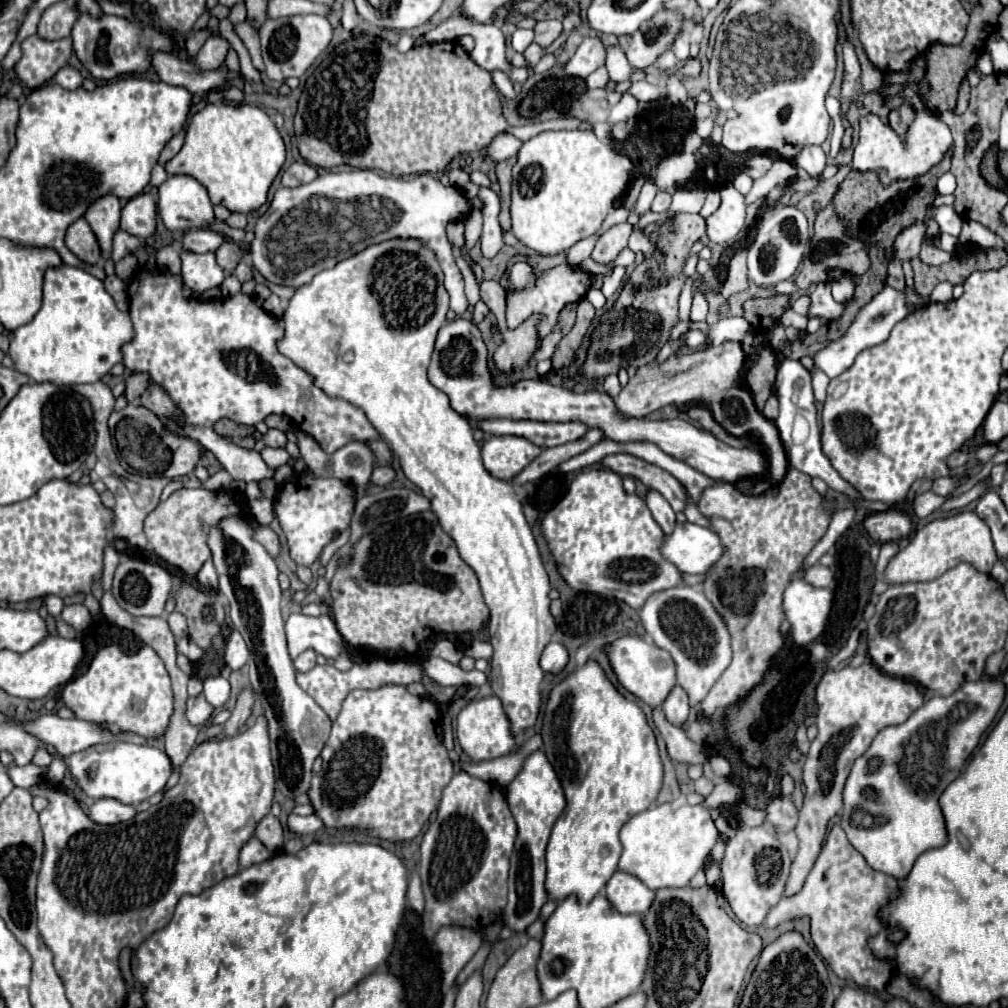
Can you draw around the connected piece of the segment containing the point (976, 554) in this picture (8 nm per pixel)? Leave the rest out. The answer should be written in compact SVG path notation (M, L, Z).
M963 511L953 517L933 519L931 523L921 527L911 543L889 561L885 569L885 581L891 585L909 581L933 581L959 563L969 563L975 565L975 569L979 569L981 573L991 573L997 561L1005 563L1005 559L995 553L989 525L975 511Z

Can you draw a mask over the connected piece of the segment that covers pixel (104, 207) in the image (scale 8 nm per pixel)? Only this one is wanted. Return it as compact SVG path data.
M107 195L107 197L99 197L99 201L93 201L87 209L87 213L83 215L93 233L99 239L103 257L107 259L111 255L111 239L113 233L119 229L119 217L121 217L121 205L119 199L115 195Z

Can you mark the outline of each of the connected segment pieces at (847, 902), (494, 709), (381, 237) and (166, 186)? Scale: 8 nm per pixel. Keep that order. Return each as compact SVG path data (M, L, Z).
M835 825L825 839L825 845L805 879L803 889L795 897L783 897L775 909L767 913L765 927L773 929L781 921L809 915L811 917L811 937L817 951L829 963L829 967L841 979L853 981L859 987L869 987L883 991L887 981L893 977L893 963L879 961L867 947L867 939L883 931L883 923L877 919L877 911L889 903L897 893L897 879L881 871L871 869L863 855L847 841L843 829Z
M485 697L485 699L473 699L469 701L457 715L457 739L461 749L469 755L471 761L479 763L479 761L489 761L489 759L497 759L503 757L507 753L511 753L511 749L515 747L515 739L511 735L509 729L509 719L501 707L499 697Z
M357 169L357 171L341 171L341 173L325 173L319 175L315 181L299 187L279 187L275 197L265 215L259 217L255 225L255 239L251 243L251 257L253 267L271 283L299 287L307 285L315 273L323 269L335 267L339 261L359 253L361 249L381 243L393 237L415 237L427 243L437 253L441 269L445 269L445 289L451 297L451 309L461 315L467 311L469 303L463 291L463 275L455 265L455 257L445 237L445 227L453 219L461 219L469 213L467 199L461 189L457 187L443 187L441 181L429 173L417 175L413 179L399 179L399 177L381 177L371 169Z
M171 175L159 187L157 207L169 231L205 227L213 221L207 189L189 175Z

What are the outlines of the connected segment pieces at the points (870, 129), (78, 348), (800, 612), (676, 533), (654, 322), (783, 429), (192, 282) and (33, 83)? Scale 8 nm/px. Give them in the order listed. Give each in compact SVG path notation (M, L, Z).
M915 113L915 121L909 127L905 143L899 139L899 135L891 127L883 125L877 115L867 115L861 119L859 143L853 155L853 169L877 171L883 183L919 177L943 159L951 143L953 143L953 137L949 127L935 113Z
M47 267L43 283L43 305L39 313L23 327L11 333L9 355L17 371L33 377L37 383L77 385L95 383L121 361L119 347L133 339L129 313L117 309L103 281L91 277L81 267Z
M793 581L783 595L783 609L791 623L791 639L797 645L809 645L827 627L833 603L831 589L819 589L807 581Z
M677 523L671 535L665 535L661 555L681 573L705 573L723 553L719 537L695 523Z
M679 213L671 219L665 219L659 225L653 255L645 257L633 269L631 277L627 279L627 283L621 289L621 295L617 297L613 307L601 315L597 329L591 333L591 345L587 349L587 359L579 367L581 377L585 377L585 379L603 379L607 375L617 375L619 369L629 369L633 365L643 367L643 365L649 365L655 359L659 349L667 343L669 329L677 321L677 303L679 303L679 295L681 295L681 289L683 289L685 279L687 279L687 275L683 271L685 269L685 259L687 259L691 247L705 235L705 231L707 231L707 223L699 213Z
M797 359L781 361L779 371L777 371L775 389L777 389L777 397L779 397L779 417L777 417L775 425L779 429L779 437L781 437L783 445L787 449L789 465L811 477L821 477L831 489L845 493L851 499L861 497L847 481L843 481L839 477L839 473L831 467L831 463L827 461L827 457L821 449L821 429L817 423L817 407L815 407L815 397L813 397L813 387L811 387L811 373L803 367L803 363Z
M183 251L181 253L183 261L183 281L185 287L189 287L195 293L205 293L209 289L215 289L223 283L223 269L215 261L215 253L191 253Z
M31 35L23 41L23 57L15 63L13 71L17 79L29 87L39 89L55 77L61 67L69 65L73 45L71 37L59 41L47 41L39 35Z

